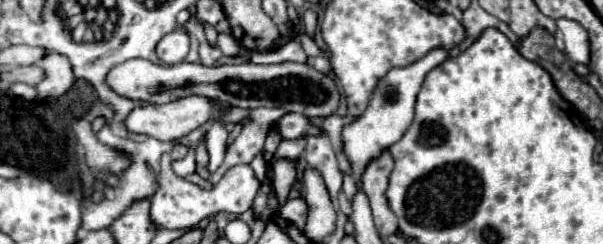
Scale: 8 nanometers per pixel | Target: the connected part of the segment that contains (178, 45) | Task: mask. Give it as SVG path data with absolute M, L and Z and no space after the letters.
M174 30L174 32L170 32L168 36L164 36L160 40L156 52L158 52L162 62L166 62L166 64L178 64L178 62L182 62L186 58L188 48L190 48L190 36L188 36L188 32Z

